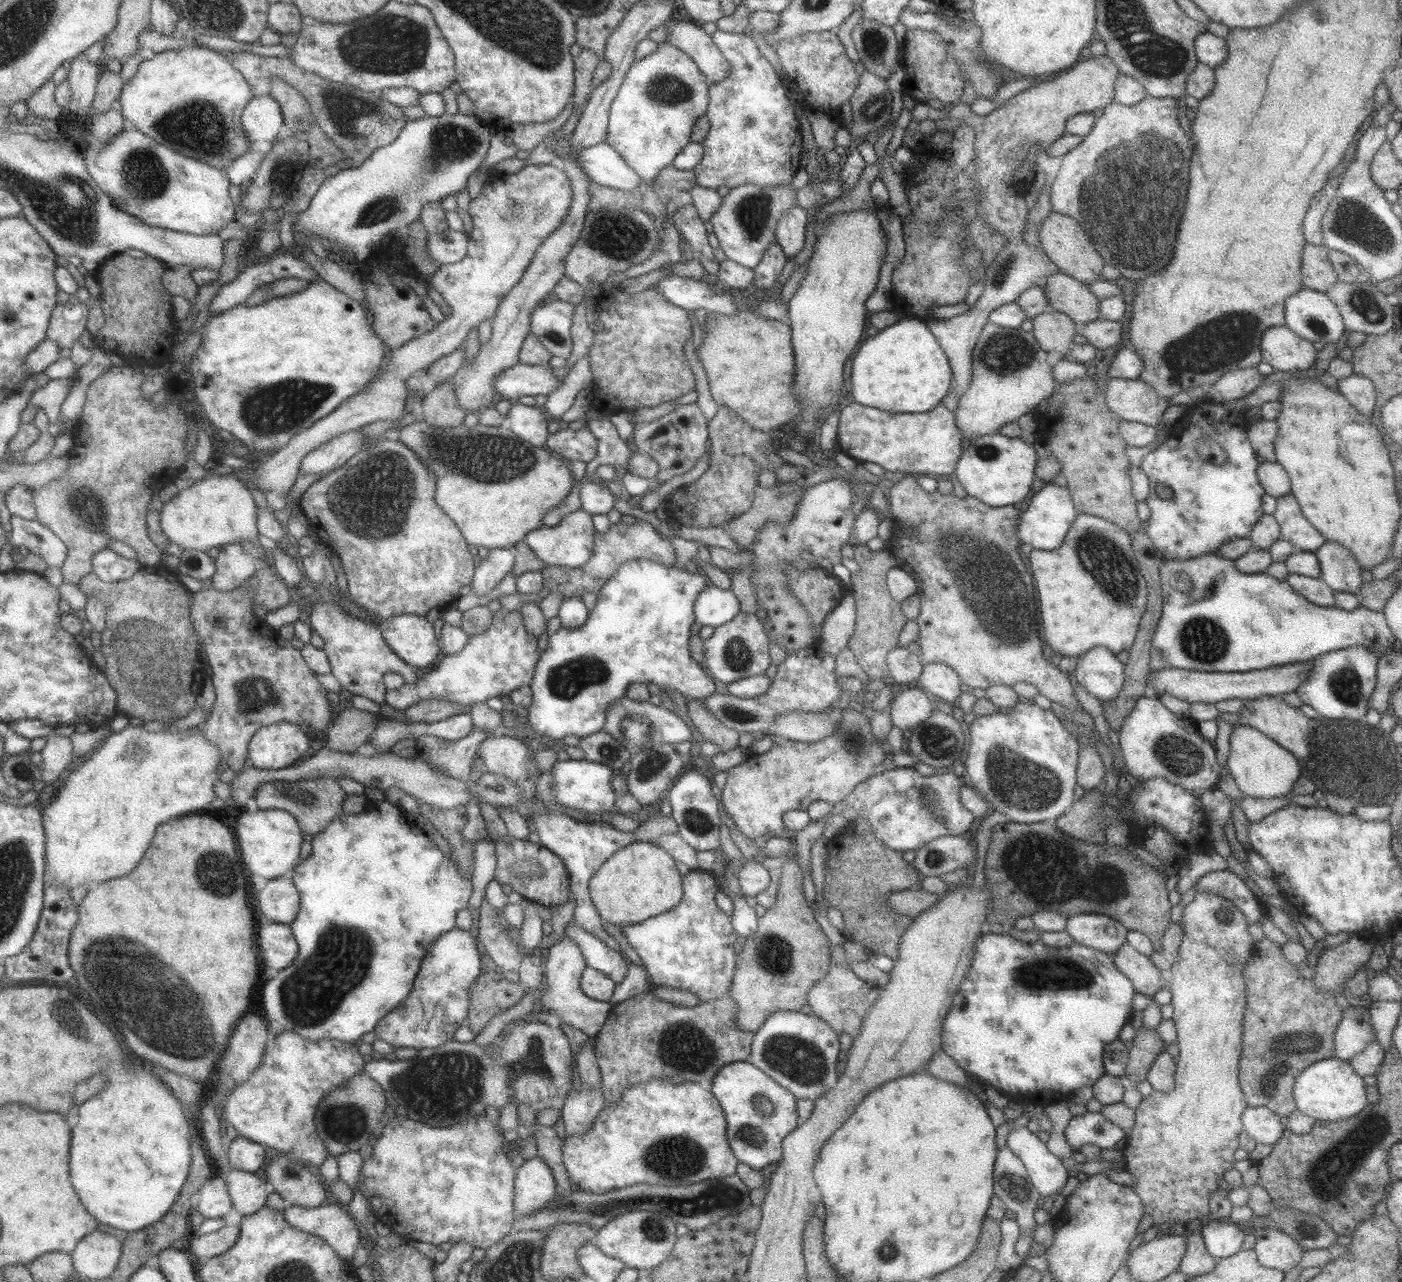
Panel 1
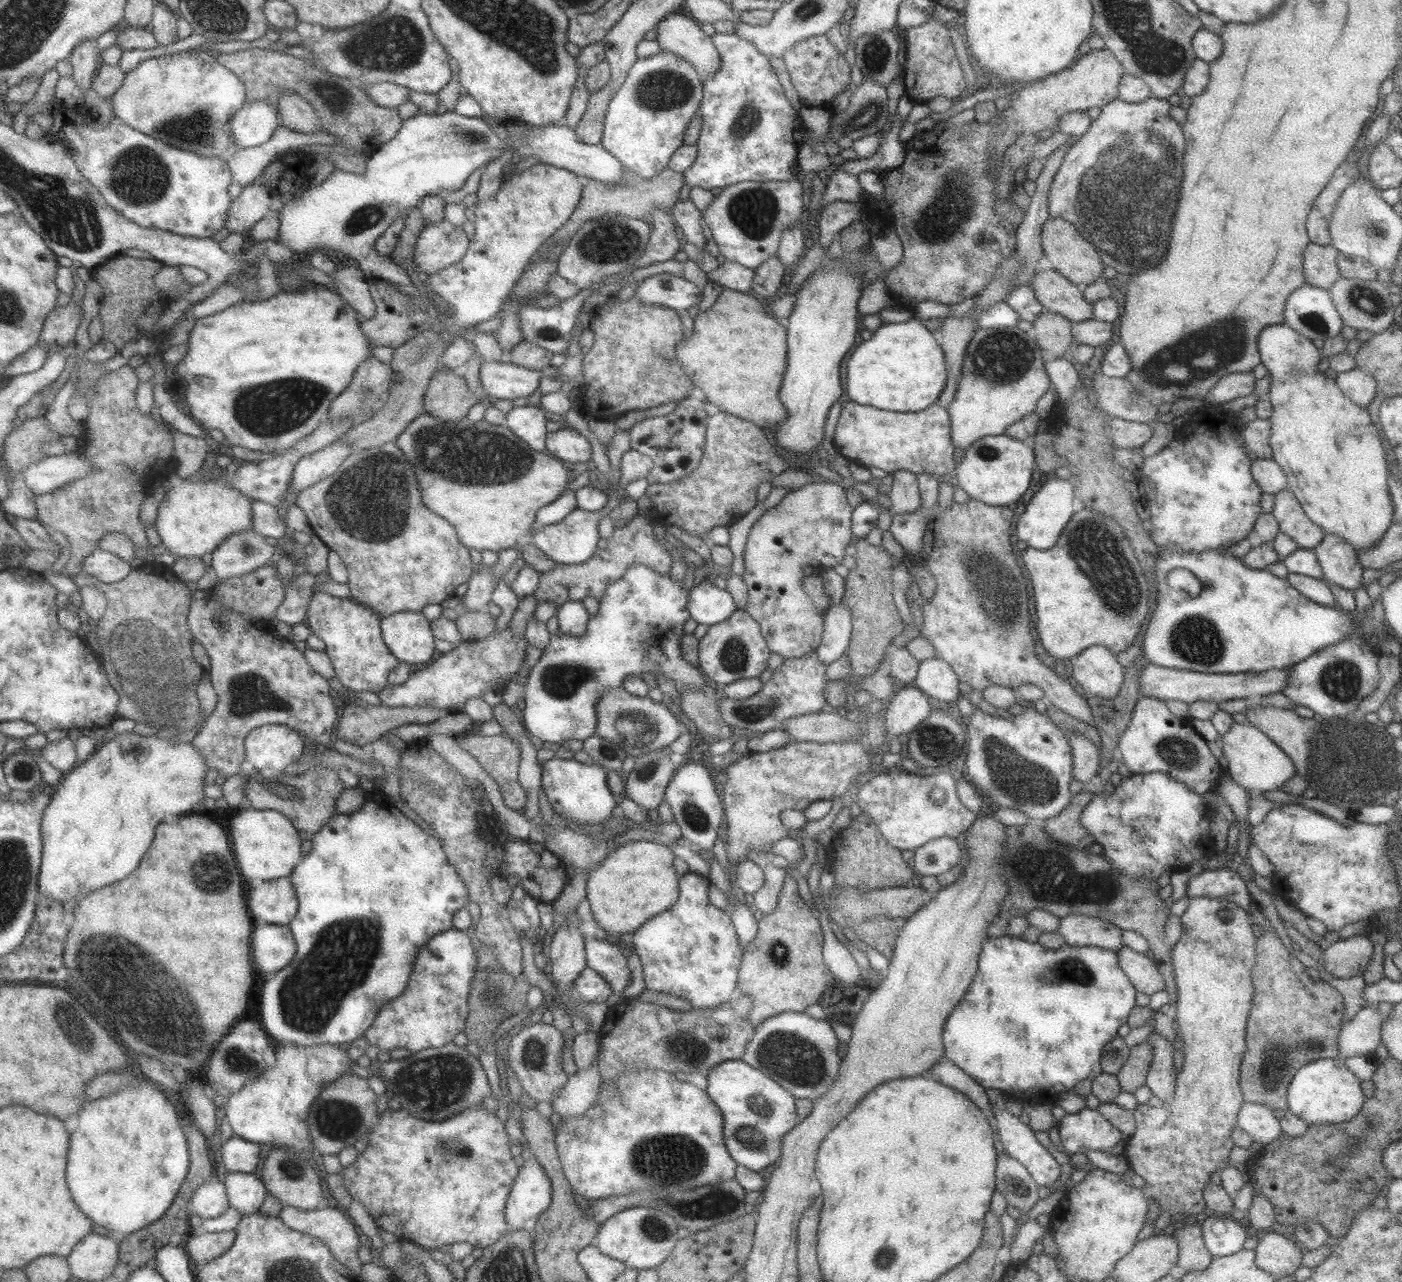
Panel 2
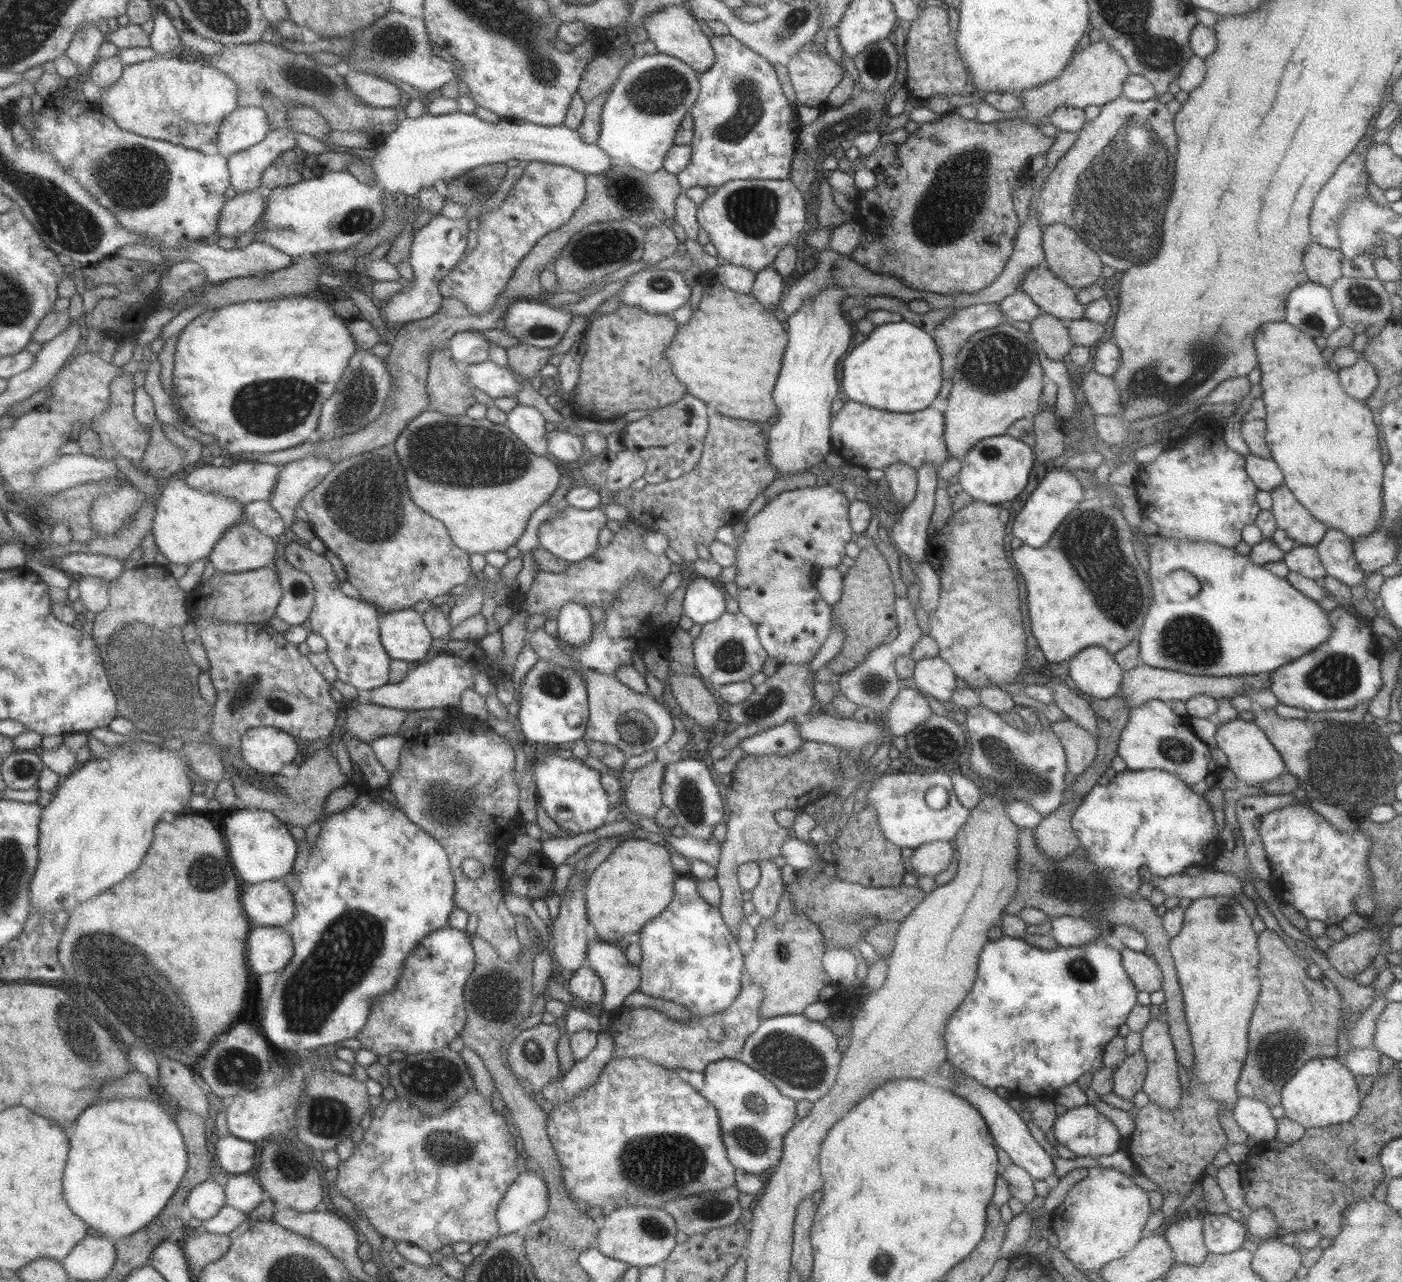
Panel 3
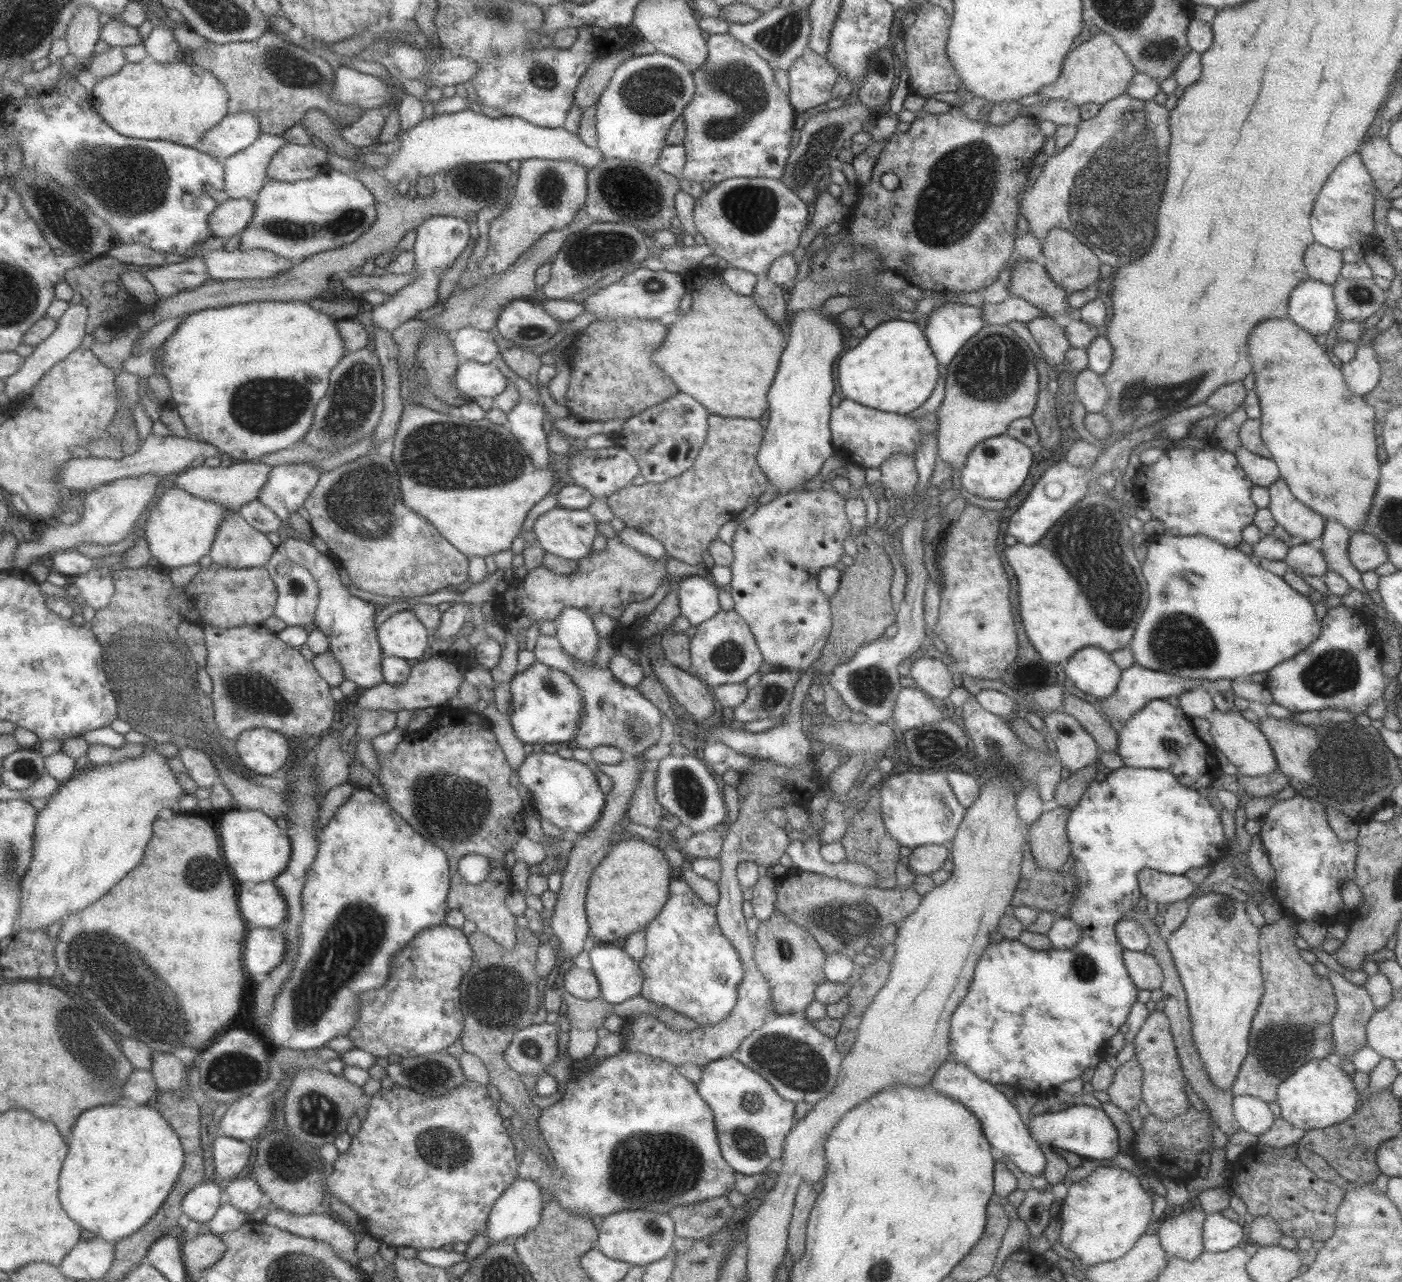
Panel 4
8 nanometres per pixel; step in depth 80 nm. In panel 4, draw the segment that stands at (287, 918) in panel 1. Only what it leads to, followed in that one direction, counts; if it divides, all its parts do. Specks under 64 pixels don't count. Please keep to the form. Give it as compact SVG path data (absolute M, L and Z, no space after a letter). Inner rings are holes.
M275 881L243 884L239 894L250 930L275 928L287 922L291 907Z

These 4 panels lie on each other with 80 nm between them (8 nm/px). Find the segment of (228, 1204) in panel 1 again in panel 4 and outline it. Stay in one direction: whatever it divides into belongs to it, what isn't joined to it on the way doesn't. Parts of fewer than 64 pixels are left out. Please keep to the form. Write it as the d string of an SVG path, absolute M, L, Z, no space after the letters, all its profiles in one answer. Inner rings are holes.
M216 1181L198 1186L188 1194L184 1213L198 1222L211 1222L227 1201L226 1191Z

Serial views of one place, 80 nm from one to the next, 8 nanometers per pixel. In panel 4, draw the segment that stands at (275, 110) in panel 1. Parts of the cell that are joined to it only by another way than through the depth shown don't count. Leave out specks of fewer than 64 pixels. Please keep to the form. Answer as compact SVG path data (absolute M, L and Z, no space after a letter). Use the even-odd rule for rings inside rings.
M229 114L215 129L203 134L202 143L208 153L225 161L250 148L262 133L263 123L255 114Z

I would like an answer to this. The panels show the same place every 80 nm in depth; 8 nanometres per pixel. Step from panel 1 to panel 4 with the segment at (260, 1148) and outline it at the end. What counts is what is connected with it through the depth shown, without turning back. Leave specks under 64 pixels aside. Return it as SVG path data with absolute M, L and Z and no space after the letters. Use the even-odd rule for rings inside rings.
M219 1134L213 1144L215 1168L218 1179L236 1181L247 1172L246 1167L252 1162L254 1150L249 1141Z

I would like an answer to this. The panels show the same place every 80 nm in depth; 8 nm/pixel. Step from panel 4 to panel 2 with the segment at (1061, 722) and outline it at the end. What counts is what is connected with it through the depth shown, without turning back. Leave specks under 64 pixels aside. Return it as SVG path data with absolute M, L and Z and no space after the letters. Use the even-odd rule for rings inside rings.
M1065 732L1074 758L1072 775L1087 784L1098 775L1101 766L1099 749L1086 736L1076 732Z

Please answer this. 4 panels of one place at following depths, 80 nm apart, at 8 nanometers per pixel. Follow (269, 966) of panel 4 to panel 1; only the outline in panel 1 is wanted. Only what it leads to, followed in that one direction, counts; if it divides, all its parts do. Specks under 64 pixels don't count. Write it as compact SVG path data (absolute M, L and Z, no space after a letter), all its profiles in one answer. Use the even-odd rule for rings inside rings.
M270 918L260 922L259 947L261 962L270 969L285 970L294 966L301 953L299 939L292 925L280 924Z

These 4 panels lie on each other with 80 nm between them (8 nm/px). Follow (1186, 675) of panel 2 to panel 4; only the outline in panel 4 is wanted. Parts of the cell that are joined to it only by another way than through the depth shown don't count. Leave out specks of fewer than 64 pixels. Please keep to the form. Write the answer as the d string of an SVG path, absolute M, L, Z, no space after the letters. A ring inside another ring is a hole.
M1133 664L1121 672L1121 679L1116 692L1112 696L1108 696L1108 698L1098 700L1096 706L1106 719L1110 719L1112 725L1119 725L1121 728L1132 718L1136 711L1140 711L1140 709L1147 706L1152 700L1166 700L1171 696L1178 698L1182 692L1192 690L1192 688L1204 688L1204 690L1207 690L1207 688L1215 686L1214 681L1210 679L1182 678L1181 676L1154 671Z

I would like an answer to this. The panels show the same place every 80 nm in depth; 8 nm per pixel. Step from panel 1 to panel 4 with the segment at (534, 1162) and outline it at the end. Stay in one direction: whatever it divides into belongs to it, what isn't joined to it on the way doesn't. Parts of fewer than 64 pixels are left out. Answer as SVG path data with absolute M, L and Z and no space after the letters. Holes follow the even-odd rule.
M527 1179L515 1181L496 1202L490 1215L489 1229L484 1234L490 1239L490 1244L494 1245L508 1238L518 1238L536 1228L541 1221L546 1199L542 1189L534 1181Z

